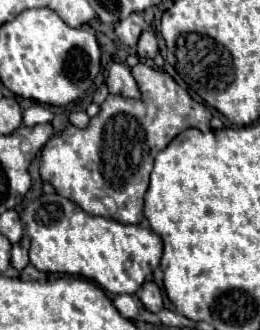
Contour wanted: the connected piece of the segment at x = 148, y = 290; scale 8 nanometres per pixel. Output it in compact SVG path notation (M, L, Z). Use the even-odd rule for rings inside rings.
M152 280L142 284L140 302L144 304L144 308L148 312L160 312L162 310L162 292L160 292L160 288Z

